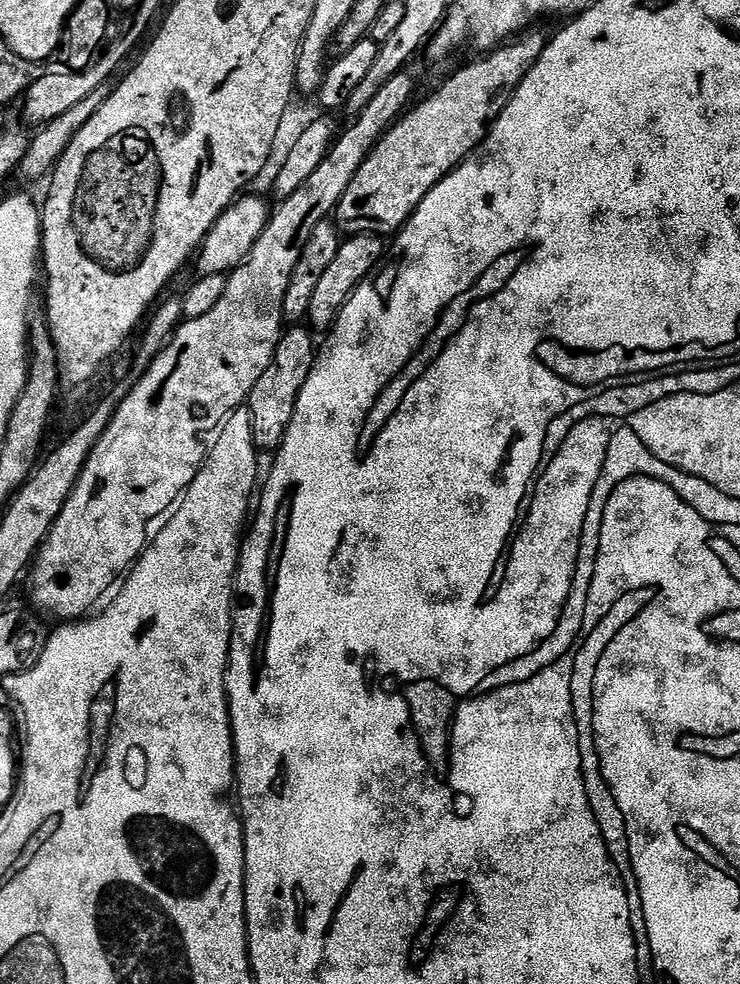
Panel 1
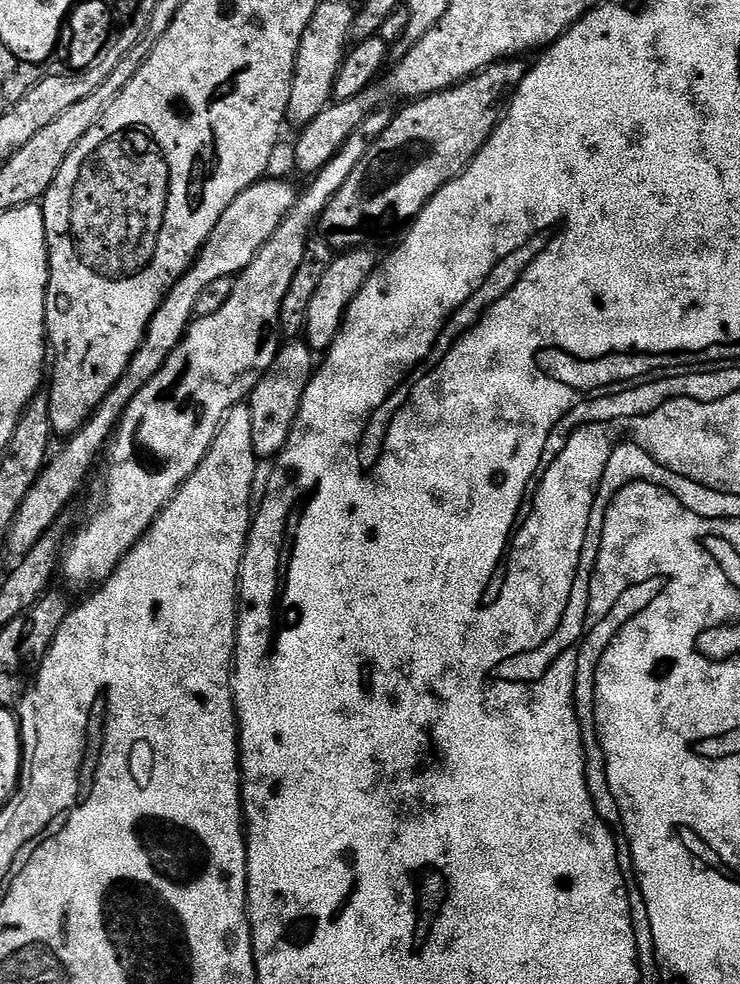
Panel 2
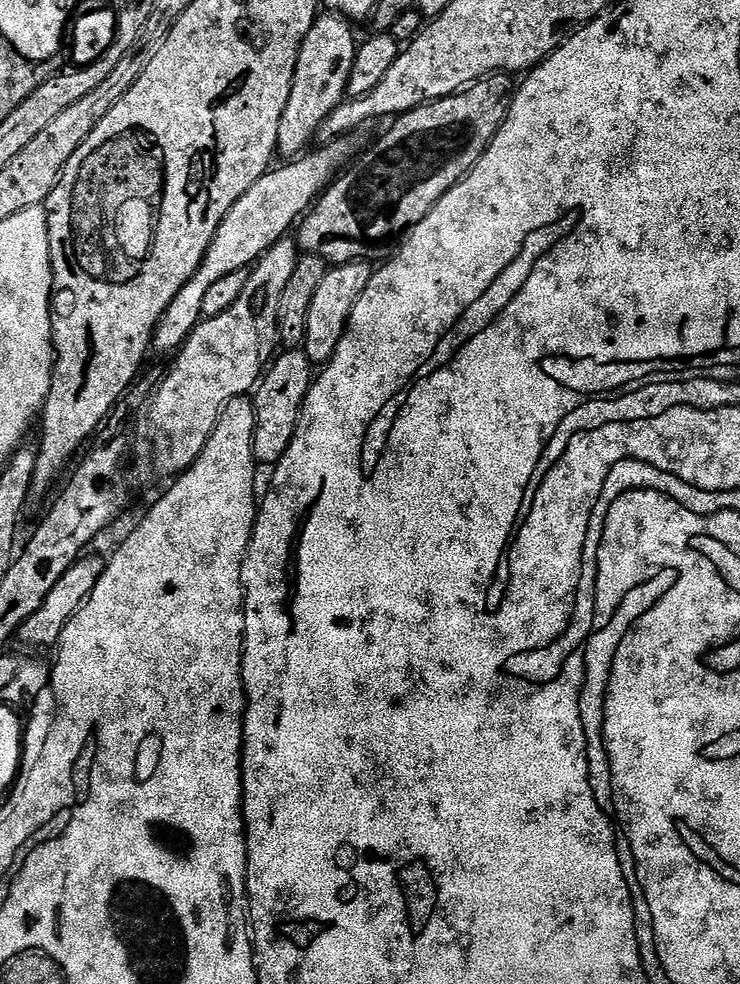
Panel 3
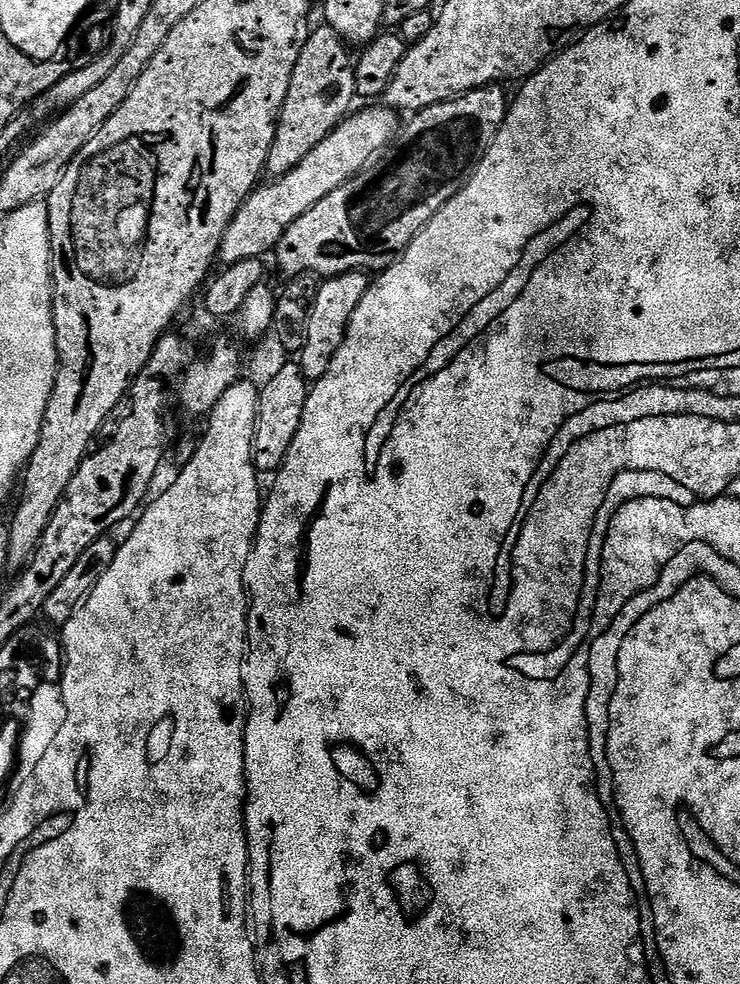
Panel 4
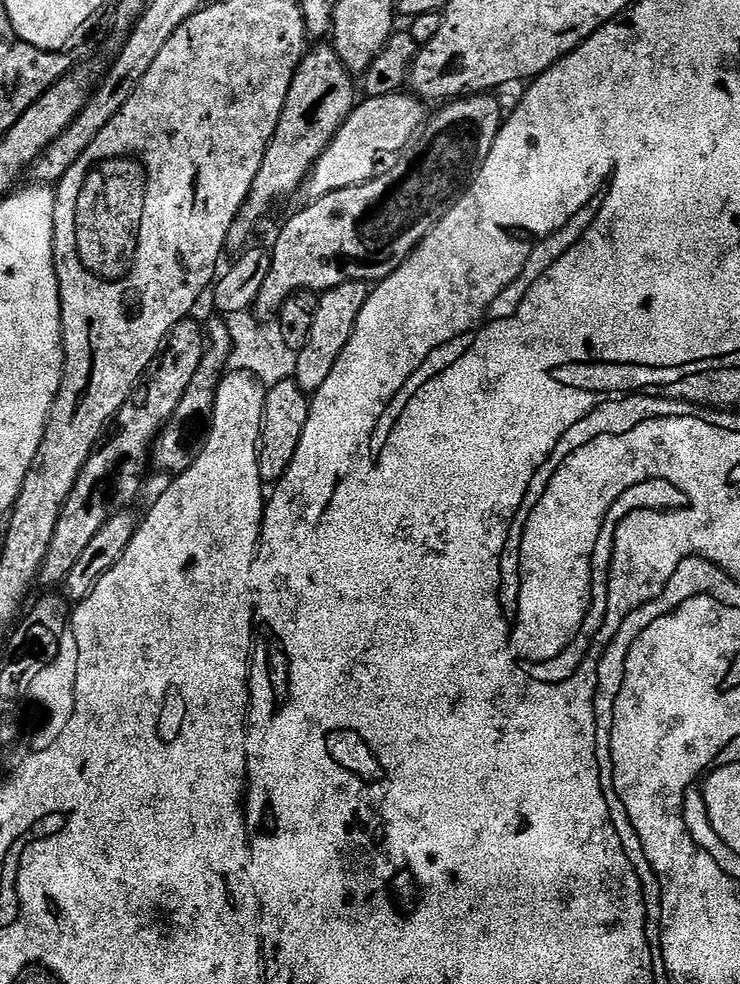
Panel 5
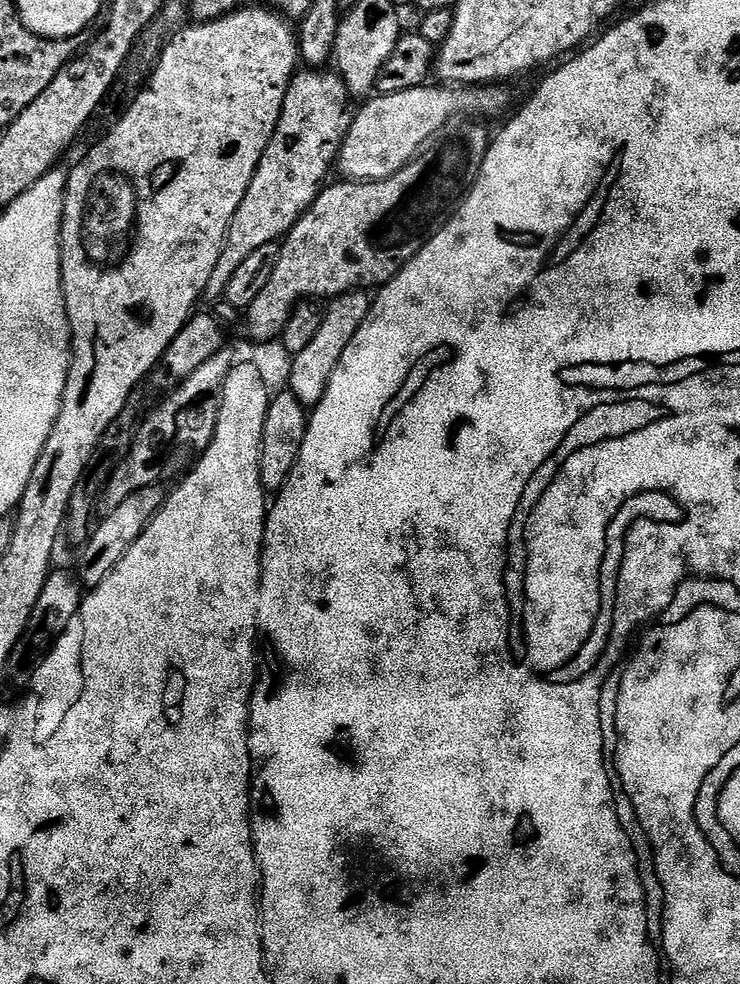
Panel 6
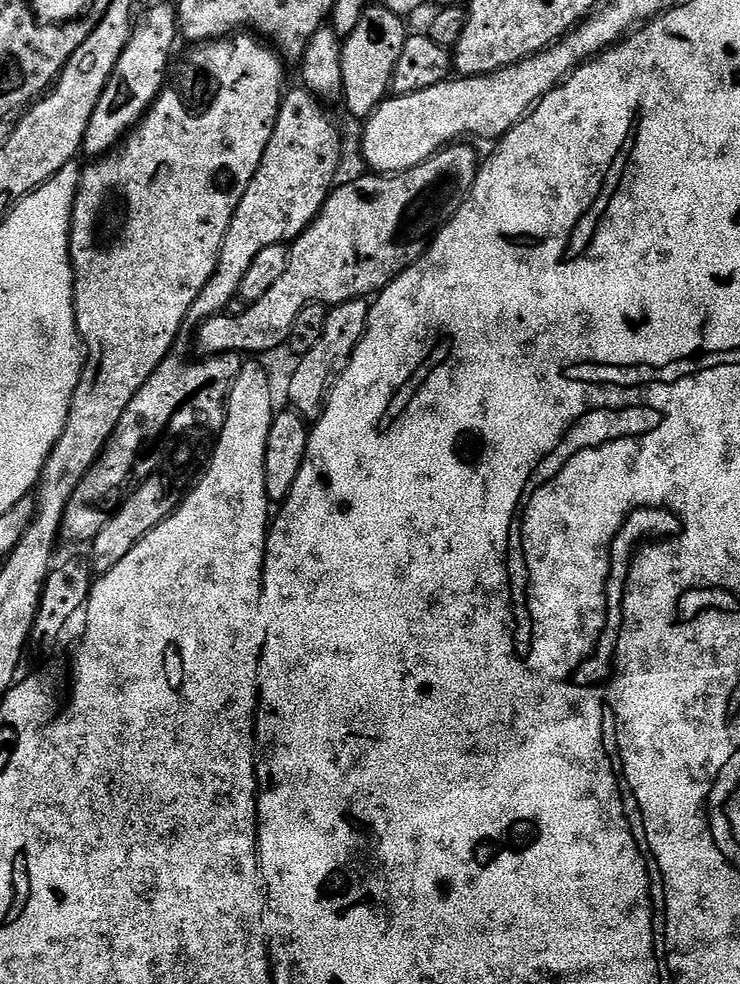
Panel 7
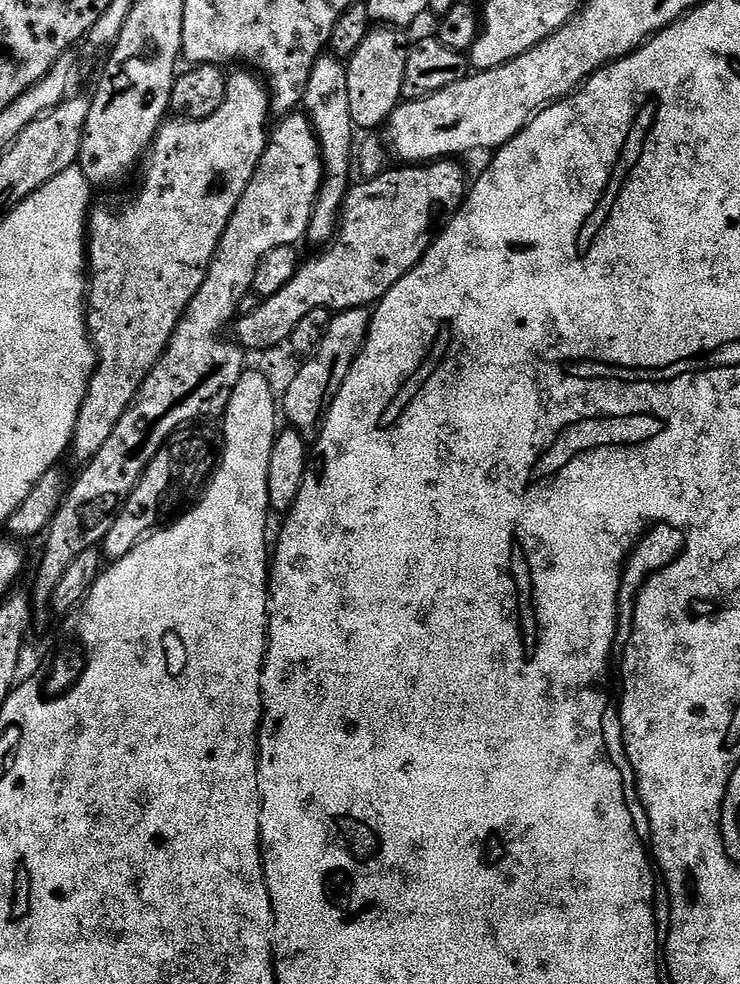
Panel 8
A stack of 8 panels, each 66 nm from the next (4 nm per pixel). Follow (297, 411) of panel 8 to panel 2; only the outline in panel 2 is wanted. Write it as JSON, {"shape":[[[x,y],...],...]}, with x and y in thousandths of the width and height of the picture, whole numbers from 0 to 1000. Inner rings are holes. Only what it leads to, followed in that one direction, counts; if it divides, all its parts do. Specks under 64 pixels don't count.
{"shape":[[[496,251],[461,255],[446,266],[446,274],[441,274],[441,278],[430,291],[430,296],[419,306],[419,315],[414,315],[414,331],[408,345],[423,359],[442,359],[445,352],[459,337],[459,330],[470,320],[470,312],[478,307],[478,303],[486,298],[504,274],[508,273],[509,267],[511,260],[507,260]]]}

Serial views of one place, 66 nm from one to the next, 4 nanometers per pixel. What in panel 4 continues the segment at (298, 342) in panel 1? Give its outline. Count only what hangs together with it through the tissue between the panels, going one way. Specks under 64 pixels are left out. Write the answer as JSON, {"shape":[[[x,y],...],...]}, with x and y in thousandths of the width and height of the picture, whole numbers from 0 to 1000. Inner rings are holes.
{"shape":[[[400,368],[386,369],[370,384],[351,394],[346,440],[341,446],[341,471],[346,473],[347,481],[377,480],[392,457],[392,449],[397,449],[397,441],[403,441],[403,433],[408,429],[408,417],[414,417],[418,397],[418,387],[412,386],[411,379],[405,377],[404,369]]]}

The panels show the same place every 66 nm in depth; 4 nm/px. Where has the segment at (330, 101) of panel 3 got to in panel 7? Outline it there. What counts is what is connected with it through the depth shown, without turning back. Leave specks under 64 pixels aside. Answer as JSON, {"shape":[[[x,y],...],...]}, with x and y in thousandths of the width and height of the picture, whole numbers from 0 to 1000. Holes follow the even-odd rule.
{"shape":[[[405,87],[392,93],[380,101],[370,136],[365,136],[365,148],[359,148],[359,157],[354,157],[354,165],[338,189],[332,189],[327,205],[322,205],[316,213],[289,278],[284,278],[284,287],[273,291],[273,299],[262,303],[262,311],[254,316],[255,326],[274,327],[299,320],[308,308],[320,304],[327,282],[332,274],[338,274],[338,266],[343,266],[359,250],[389,248],[408,239],[432,216],[432,210],[455,186],[459,134],[453,124],[443,119],[438,111],[442,109],[420,93]]]}

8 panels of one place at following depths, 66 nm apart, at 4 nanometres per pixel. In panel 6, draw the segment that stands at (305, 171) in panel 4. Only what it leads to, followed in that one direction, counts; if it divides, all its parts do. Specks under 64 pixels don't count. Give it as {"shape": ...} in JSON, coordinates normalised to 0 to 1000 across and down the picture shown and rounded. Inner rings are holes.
{"shape":[[[569,87],[543,91],[538,96],[504,97],[501,101],[482,113],[476,120],[476,127],[465,137],[459,148],[457,171],[466,175],[476,185],[496,185],[499,183],[519,183],[543,173],[561,160],[562,155],[585,140],[593,139],[607,122],[618,120],[655,120],[670,118],[686,106],[685,88],[681,87]]]}

